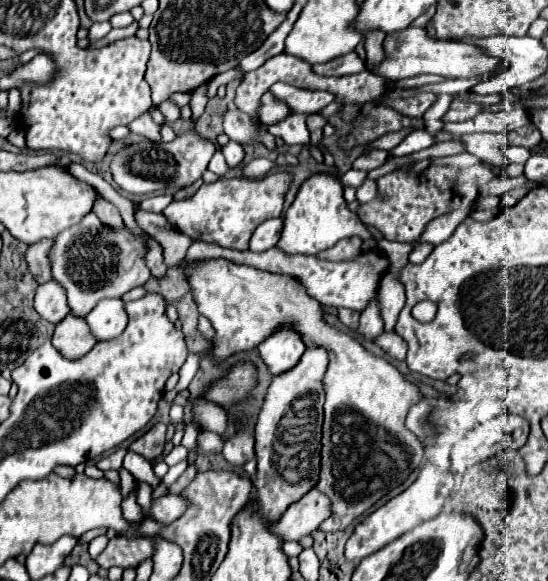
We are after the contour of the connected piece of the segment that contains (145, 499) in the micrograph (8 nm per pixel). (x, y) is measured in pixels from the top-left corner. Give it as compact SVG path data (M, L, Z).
M140 483L138 485L138 505L142 507L144 515L150 517L150 507L152 507L152 487L148 483Z

